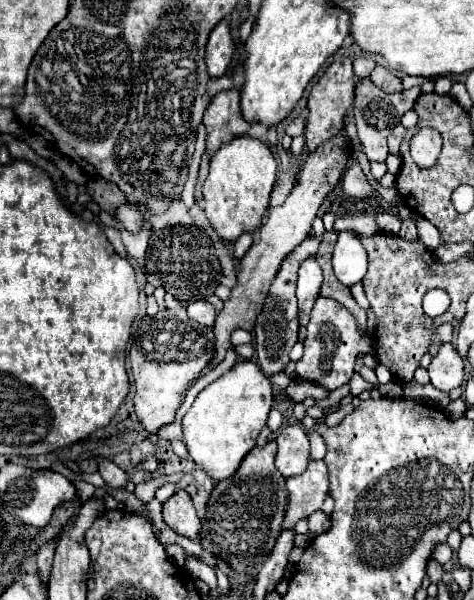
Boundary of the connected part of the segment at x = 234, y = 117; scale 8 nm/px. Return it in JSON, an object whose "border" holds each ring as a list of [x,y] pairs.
{"border":[[[227,90],[219,92],[205,116],[203,116],[203,126],[207,130],[207,140],[205,140],[205,154],[211,158],[223,144],[231,142],[235,136],[247,136],[247,130],[251,128],[249,122],[243,120],[241,108],[239,108],[239,90]]]}

